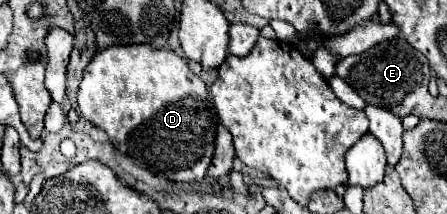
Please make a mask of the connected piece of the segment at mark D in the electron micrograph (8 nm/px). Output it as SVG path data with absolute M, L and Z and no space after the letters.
M114 45L100 49L88 67L78 89L78 109L84 119L104 129L112 145L134 159L140 167L154 175L168 177L176 183L202 181L214 153L214 137L218 115L204 81L194 75L186 59L178 57L170 49L152 49L148 45Z

